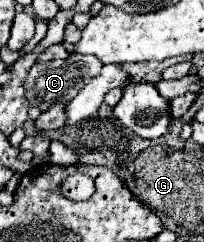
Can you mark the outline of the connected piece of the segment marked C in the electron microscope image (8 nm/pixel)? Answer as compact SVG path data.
M71 54L65 60L35 62L25 78L25 96L29 104L39 108L41 112L49 110L53 104L67 104L93 76L99 74L99 68L101 62L89 54Z

